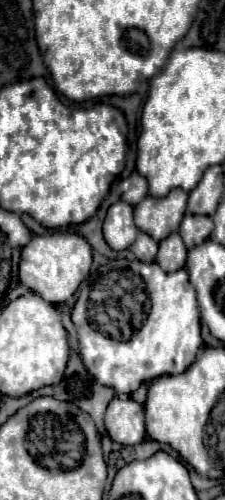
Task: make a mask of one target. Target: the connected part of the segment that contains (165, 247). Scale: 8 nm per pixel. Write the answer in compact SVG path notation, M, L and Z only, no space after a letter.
M174 233L160 241L156 261L164 271L178 271L186 263L186 253L188 253L188 249L184 247L182 237L178 233Z

